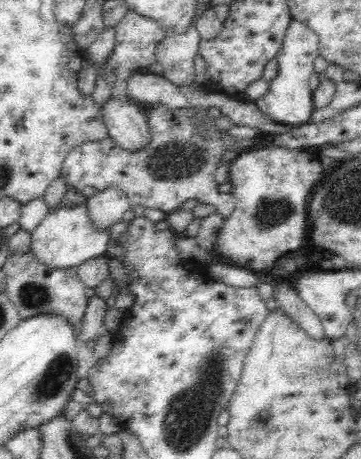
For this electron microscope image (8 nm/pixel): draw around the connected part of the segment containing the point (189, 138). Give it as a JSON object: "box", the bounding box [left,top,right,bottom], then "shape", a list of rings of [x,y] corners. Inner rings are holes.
{"box":[61,106,234,219],"shape":[[[152,106],[148,112],[146,112],[146,119],[148,119],[148,125],[150,125],[150,144],[144,148],[144,150],[138,150],[138,152],[128,152],[123,148],[120,148],[109,136],[106,136],[104,140],[100,142],[84,142],[80,146],[76,146],[70,154],[66,155],[61,168],[61,176],[65,180],[65,184],[68,188],[71,188],[74,192],[78,192],[84,198],[92,198],[100,190],[114,185],[126,193],[126,196],[130,199],[131,204],[140,204],[146,208],[155,208],[162,210],[165,214],[172,211],[176,211],[178,205],[184,200],[197,199],[200,202],[206,202],[206,204],[212,204],[216,208],[216,212],[222,215],[225,219],[234,212],[234,195],[230,193],[220,193],[217,189],[219,185],[214,179],[214,173],[218,166],[218,158],[224,152],[224,148],[228,142],[228,134],[210,134],[206,138],[202,138],[195,132],[193,124],[204,115],[205,109],[196,108],[193,111],[184,111],[182,108],[170,110],[165,106]]]}

